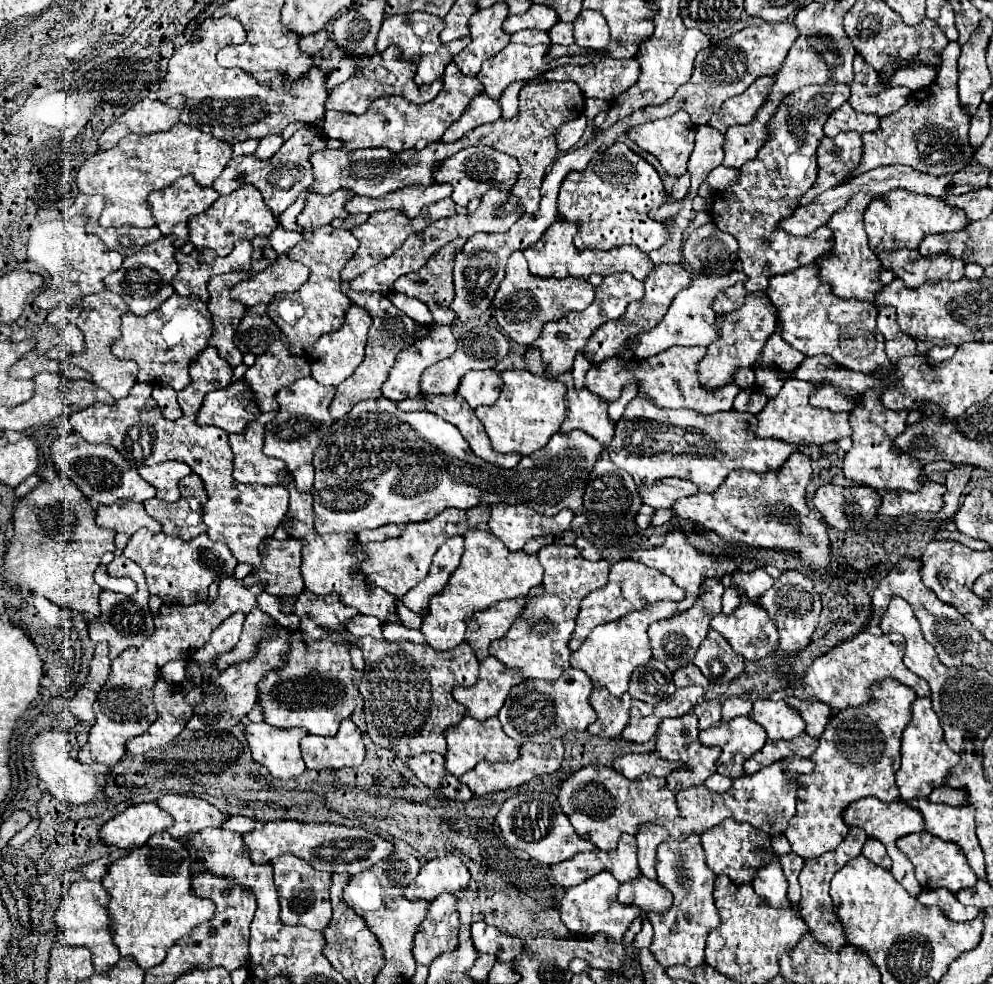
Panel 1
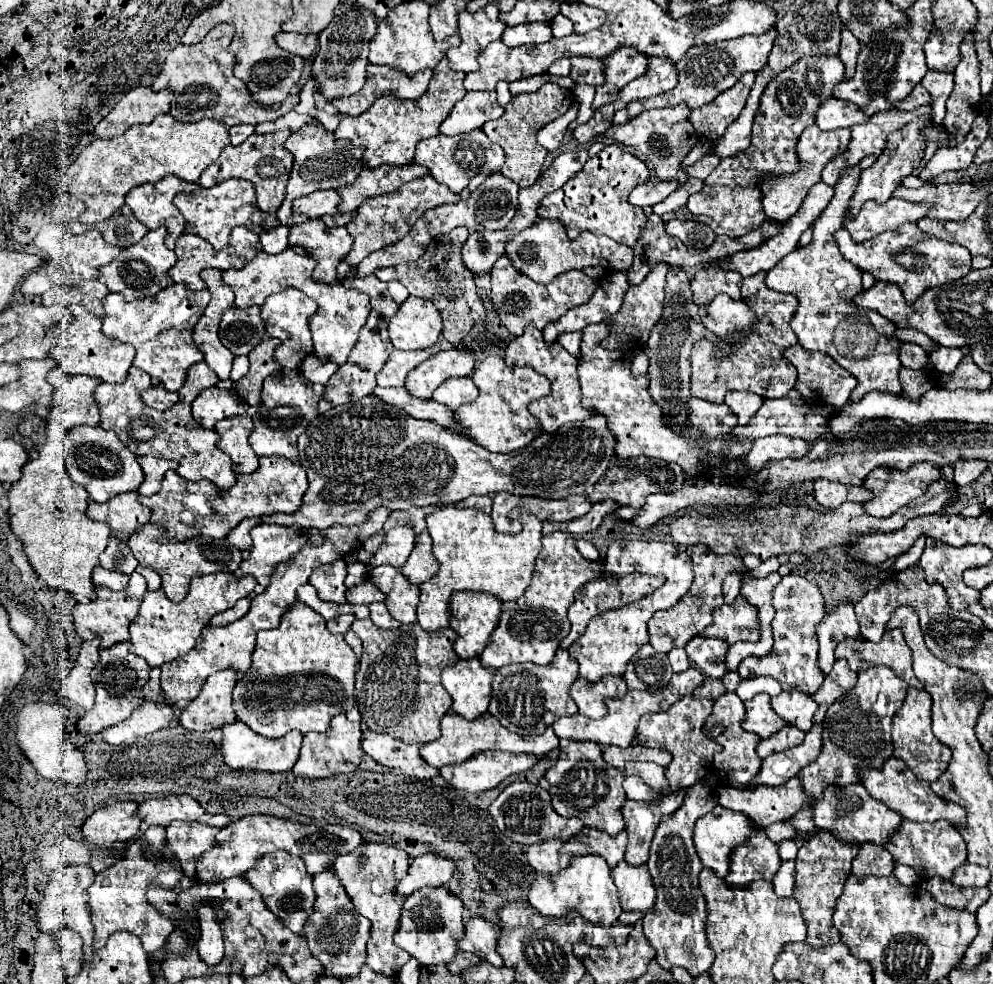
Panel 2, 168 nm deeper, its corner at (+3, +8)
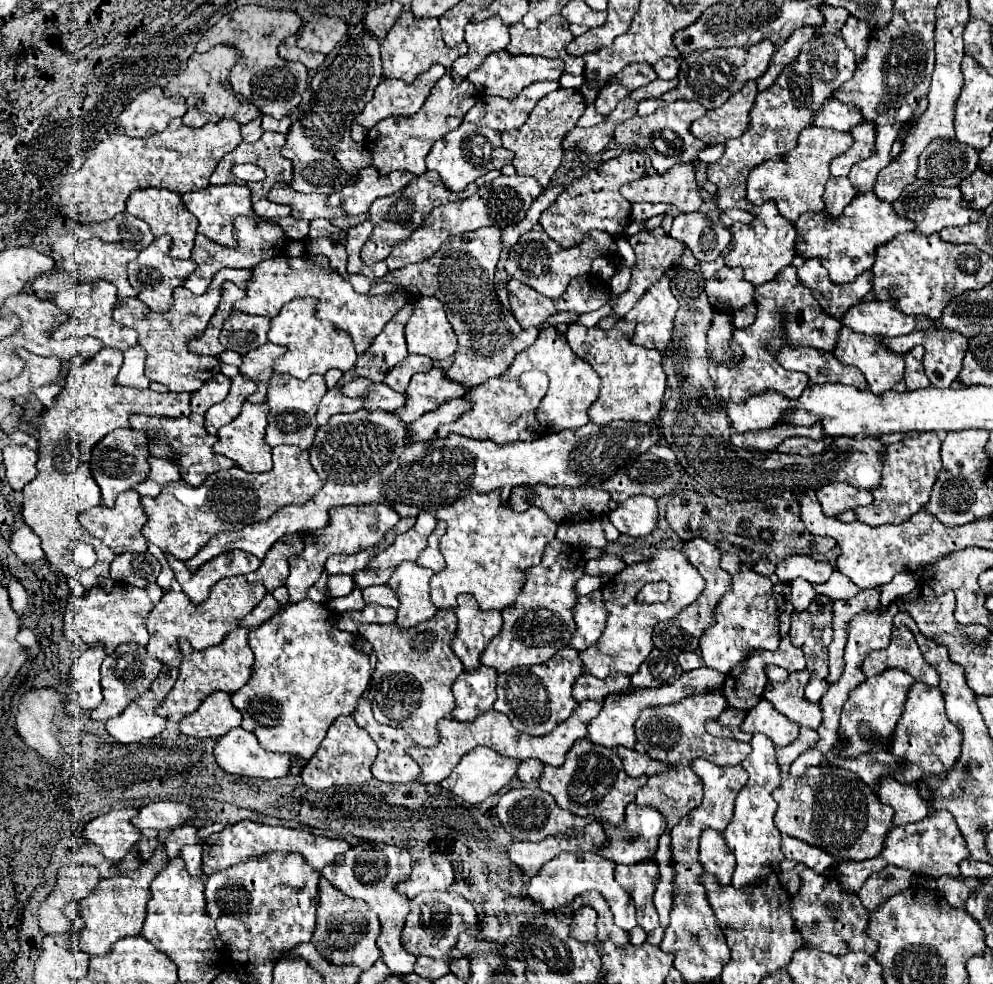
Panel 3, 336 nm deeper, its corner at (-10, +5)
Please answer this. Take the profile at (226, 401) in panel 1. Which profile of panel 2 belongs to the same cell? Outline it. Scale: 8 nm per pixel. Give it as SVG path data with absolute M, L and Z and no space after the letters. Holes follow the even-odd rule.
M207 388L193 400L193 418L203 428L215 428L215 424L223 418L245 414L247 404L239 400L239 396L233 390L221 390L221 388Z

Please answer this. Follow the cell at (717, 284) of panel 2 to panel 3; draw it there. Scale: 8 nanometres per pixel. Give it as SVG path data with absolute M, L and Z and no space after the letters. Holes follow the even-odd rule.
M722 267L712 279L706 281L706 295L714 309L718 311L736 311L748 305L754 297L754 285L748 283L740 267L730 269ZM726 307L726 309L724 309Z

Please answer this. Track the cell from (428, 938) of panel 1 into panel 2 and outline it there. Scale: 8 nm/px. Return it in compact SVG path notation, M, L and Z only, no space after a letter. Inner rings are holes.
M421 888L413 892L401 910L399 930L395 934L395 944L409 952L419 964L449 964L459 952L459 940L463 938L463 904L447 888Z

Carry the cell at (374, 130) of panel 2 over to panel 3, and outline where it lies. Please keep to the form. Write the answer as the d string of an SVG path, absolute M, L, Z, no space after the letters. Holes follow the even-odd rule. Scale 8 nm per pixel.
M446 71L446 75L436 81L428 99L424 101L424 107L416 115L384 119L382 123L378 123L374 129L368 131L364 145L372 153L372 165L378 169L380 175L388 175L390 171L396 169L406 169L414 175L426 173L424 159L432 149L432 145L462 123L464 115L474 107L476 99L478 93L468 79L464 79L462 83L454 83L450 73Z

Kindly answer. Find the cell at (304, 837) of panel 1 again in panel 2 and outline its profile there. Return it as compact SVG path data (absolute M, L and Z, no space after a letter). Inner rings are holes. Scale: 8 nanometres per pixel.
M255 814L255 816L245 816L241 820L235 820L229 826L221 828L215 838L217 838L217 846L205 852L201 860L197 862L199 880L203 882L245 874L247 870L251 870L251 866L255 866L259 856L267 852L275 852L275 850L285 850L285 852L301 856L305 860L307 872L317 874L317 872L329 870L335 856L353 852L355 848L367 844L367 840L355 828L349 828L349 826L341 826L341 824L325 824L325 826L311 824L309 826L309 824L299 824L295 820L267 816L267 814Z

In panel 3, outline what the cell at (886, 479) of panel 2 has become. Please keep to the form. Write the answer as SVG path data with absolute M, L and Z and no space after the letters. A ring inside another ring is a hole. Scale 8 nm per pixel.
M920 433L920 435L904 435L896 443L886 445L886 453L882 457L882 479L880 485L872 491L874 501L868 507L858 507L856 521L862 521L870 527L878 525L900 525L918 513L930 499L932 485L940 471L940 437L936 433Z

